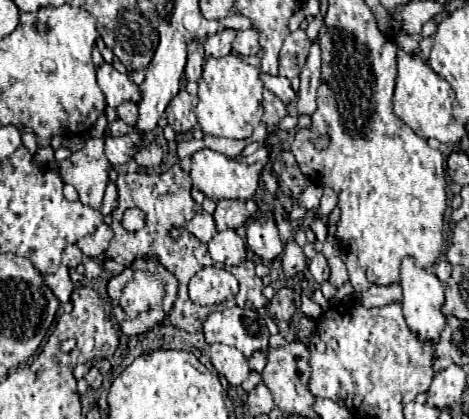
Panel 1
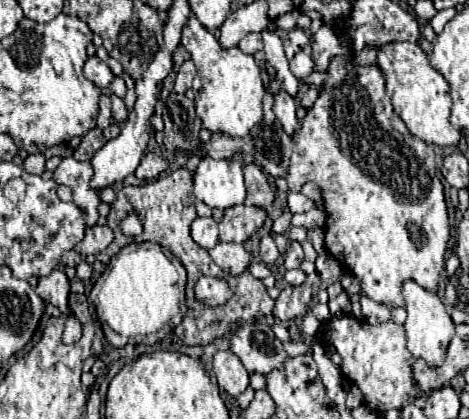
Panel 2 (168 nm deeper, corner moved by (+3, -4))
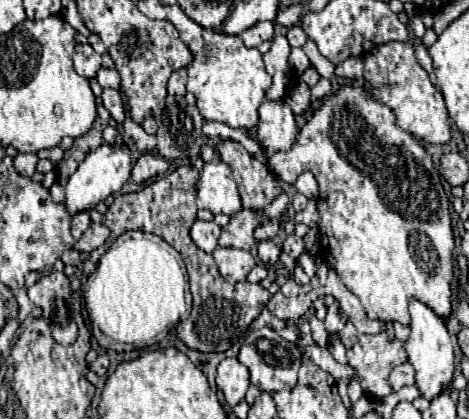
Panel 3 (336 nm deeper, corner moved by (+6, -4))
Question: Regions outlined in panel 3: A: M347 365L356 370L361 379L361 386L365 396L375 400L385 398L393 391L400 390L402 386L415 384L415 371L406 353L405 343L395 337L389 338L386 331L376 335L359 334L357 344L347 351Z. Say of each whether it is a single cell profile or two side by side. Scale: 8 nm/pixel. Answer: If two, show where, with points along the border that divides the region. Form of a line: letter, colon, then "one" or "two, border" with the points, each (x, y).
A: two, border (407, 361), (396, 365), (389, 372), (387, 381), (392, 391)

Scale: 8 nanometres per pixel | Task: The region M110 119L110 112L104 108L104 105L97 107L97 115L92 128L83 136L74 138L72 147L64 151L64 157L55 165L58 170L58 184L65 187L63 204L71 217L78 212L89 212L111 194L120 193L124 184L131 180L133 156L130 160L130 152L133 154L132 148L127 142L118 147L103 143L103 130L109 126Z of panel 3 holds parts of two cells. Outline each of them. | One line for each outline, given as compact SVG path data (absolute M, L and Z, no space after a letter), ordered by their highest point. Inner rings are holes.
M104 105L97 107L97 115L92 128L83 136L74 138L72 147L64 151L64 157L55 165L56 170L58 170L58 184L65 187L70 175L74 174L80 162L92 150L96 150L103 144L103 130L109 126L110 119L110 112L104 108Z
M127 142L118 147L103 143L80 162L64 188L65 200L63 204L71 217L74 217L78 212L89 212L94 209L96 204L105 201L111 194L120 193L124 184L131 180L133 156L130 160L130 152L133 154L133 150Z

